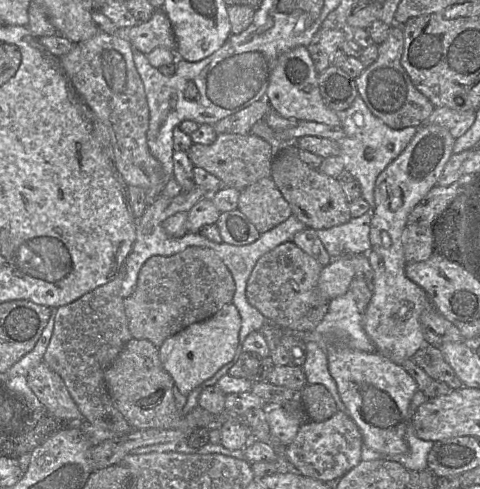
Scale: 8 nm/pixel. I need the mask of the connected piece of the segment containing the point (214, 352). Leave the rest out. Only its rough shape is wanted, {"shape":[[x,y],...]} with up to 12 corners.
{"shape":[[231,302],[159,347],[184,396],[233,359]]}

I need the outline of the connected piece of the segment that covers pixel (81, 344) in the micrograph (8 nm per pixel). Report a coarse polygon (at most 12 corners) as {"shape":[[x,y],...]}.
{"shape":[[117,276],[60,306],[43,361],[84,421],[133,427],[104,372],[132,339]]}

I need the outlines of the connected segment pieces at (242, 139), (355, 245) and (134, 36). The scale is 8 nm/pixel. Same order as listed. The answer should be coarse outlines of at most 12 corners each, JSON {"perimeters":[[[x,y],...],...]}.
{"perimeters":[[[219,134],[188,156],[240,191],[271,176],[273,150],[252,134]],[[371,211],[316,230],[331,260],[366,254]],[[163,9],[122,32],[145,55],[176,52],[174,30]]]}

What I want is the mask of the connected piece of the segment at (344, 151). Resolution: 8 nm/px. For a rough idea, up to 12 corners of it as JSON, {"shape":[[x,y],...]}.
{"shape":[[359,95],[336,113],[344,169],[372,210],[377,176],[418,128],[390,128]]}

